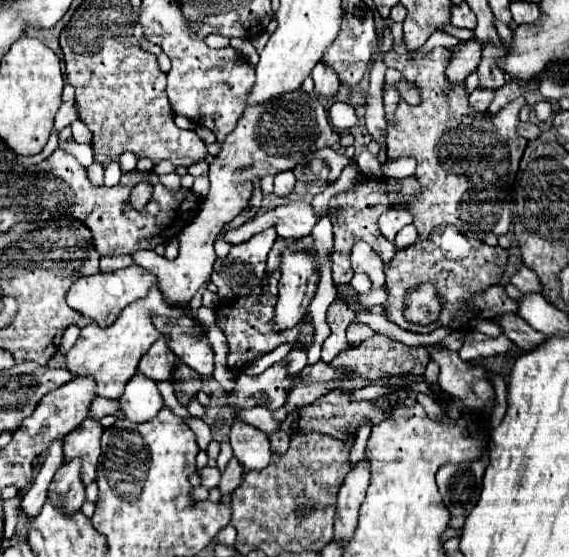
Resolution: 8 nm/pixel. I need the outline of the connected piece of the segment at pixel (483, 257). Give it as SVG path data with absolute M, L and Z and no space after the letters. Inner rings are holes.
M454 227L454 231L434 231L426 241L418 241L410 245L408 249L396 251L394 261L390 261L384 271L386 271L386 287L388 287L388 301L384 305L384 317L396 323L398 327L412 331L412 333L432 333L438 327L452 327L454 331L468 331L466 327L474 317L466 315L464 309L472 305L474 293L486 291L488 287L496 285L506 269L508 253L500 247L488 247L482 241L470 239ZM420 283L432 283L438 293L444 297L444 311L440 313L440 321L428 327L422 325L410 325L404 319L402 307L404 307L404 297L406 293Z

